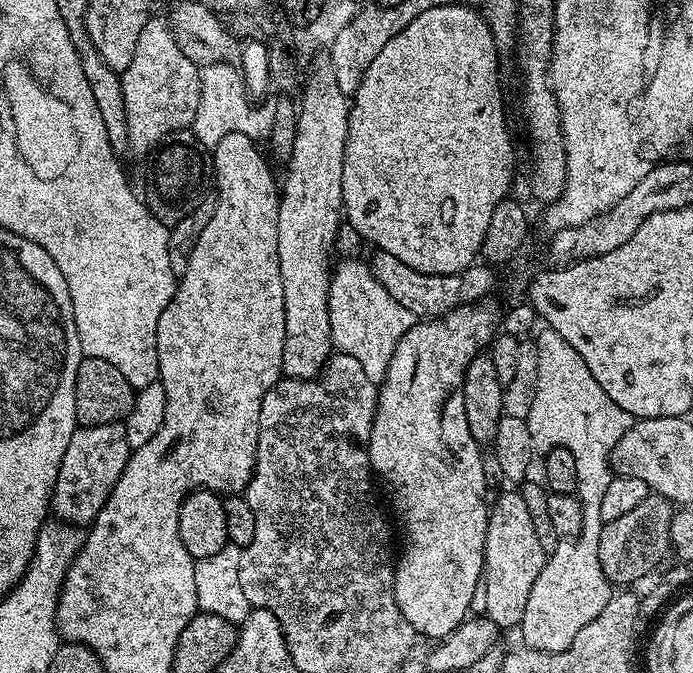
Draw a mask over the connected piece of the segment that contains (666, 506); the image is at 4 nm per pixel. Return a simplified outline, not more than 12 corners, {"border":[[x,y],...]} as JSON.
{"border":[[650,494],[604,525],[598,562],[632,586],[670,556],[672,501]]}

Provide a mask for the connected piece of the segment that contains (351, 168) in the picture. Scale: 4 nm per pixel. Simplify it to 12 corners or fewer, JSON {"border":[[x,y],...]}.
{"border":[[464,2],[350,96],[344,216],[422,274],[511,193],[494,34]]}

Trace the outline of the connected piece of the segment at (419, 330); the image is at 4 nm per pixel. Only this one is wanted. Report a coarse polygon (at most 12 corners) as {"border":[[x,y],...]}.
{"border":[[498,312],[413,323],[368,443],[404,523],[398,610],[440,642],[484,574],[466,366]]}

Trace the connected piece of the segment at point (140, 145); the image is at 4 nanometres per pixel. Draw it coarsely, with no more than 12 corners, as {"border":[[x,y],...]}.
{"border":[[149,18],[120,73],[128,147],[191,129],[198,65]]}

